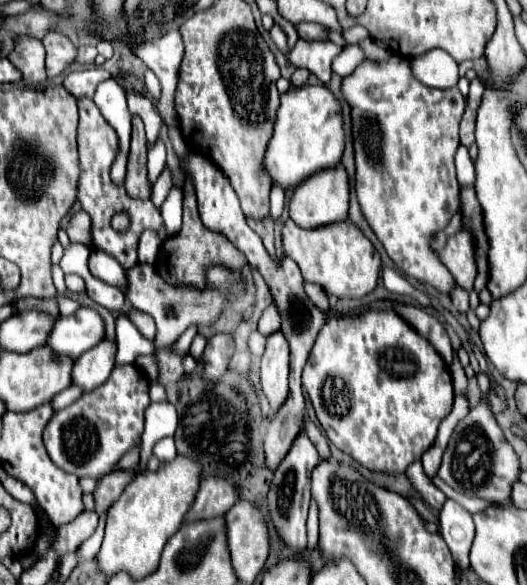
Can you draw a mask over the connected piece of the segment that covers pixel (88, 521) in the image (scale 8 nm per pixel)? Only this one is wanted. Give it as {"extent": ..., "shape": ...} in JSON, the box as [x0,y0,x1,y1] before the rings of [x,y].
{"extent":[54,511,98,557],"shape":[[[86,511],[82,513],[82,517],[78,517],[78,521],[72,521],[70,525],[60,527],[58,539],[54,543],[60,557],[64,553],[74,551],[78,545],[82,545],[82,541],[86,541],[94,533],[96,527],[98,527],[98,515],[94,511]]]}

